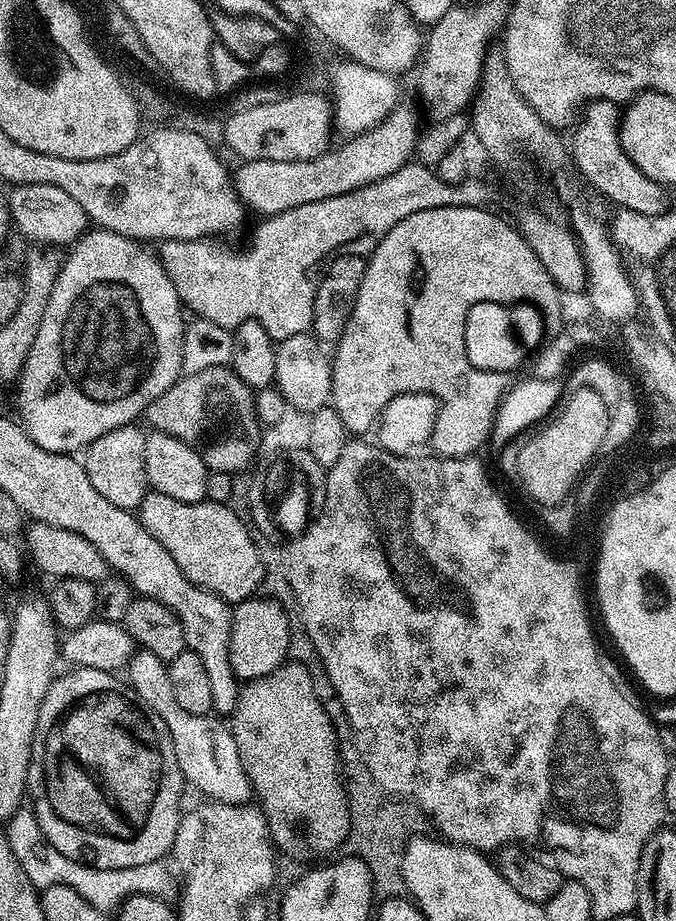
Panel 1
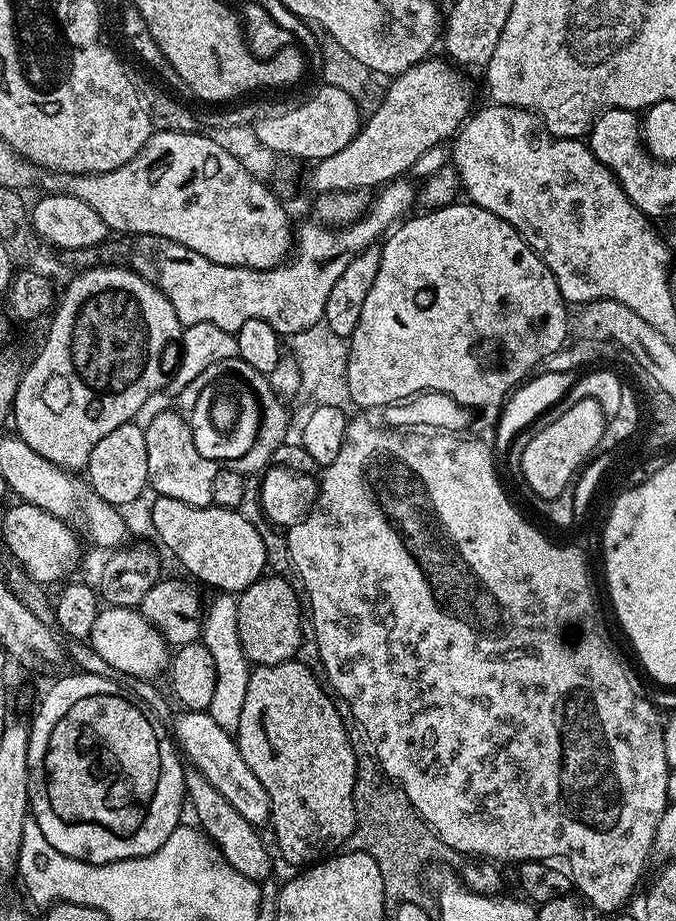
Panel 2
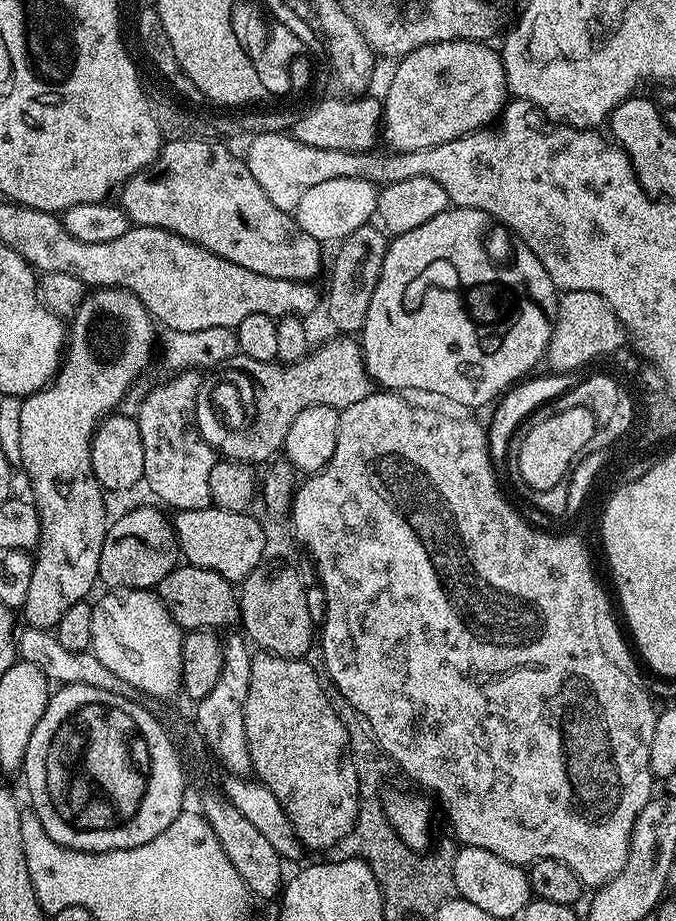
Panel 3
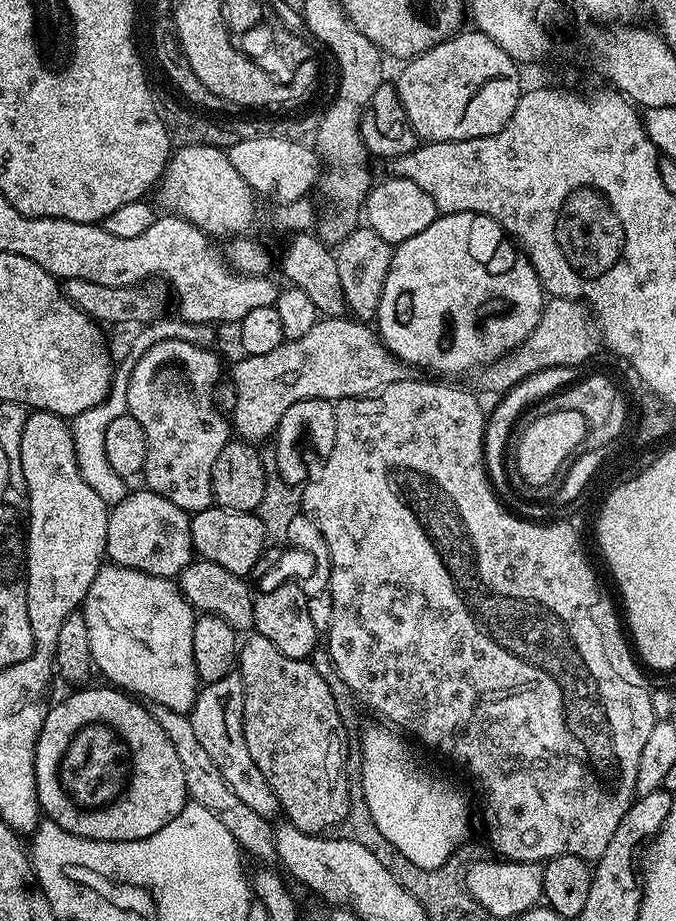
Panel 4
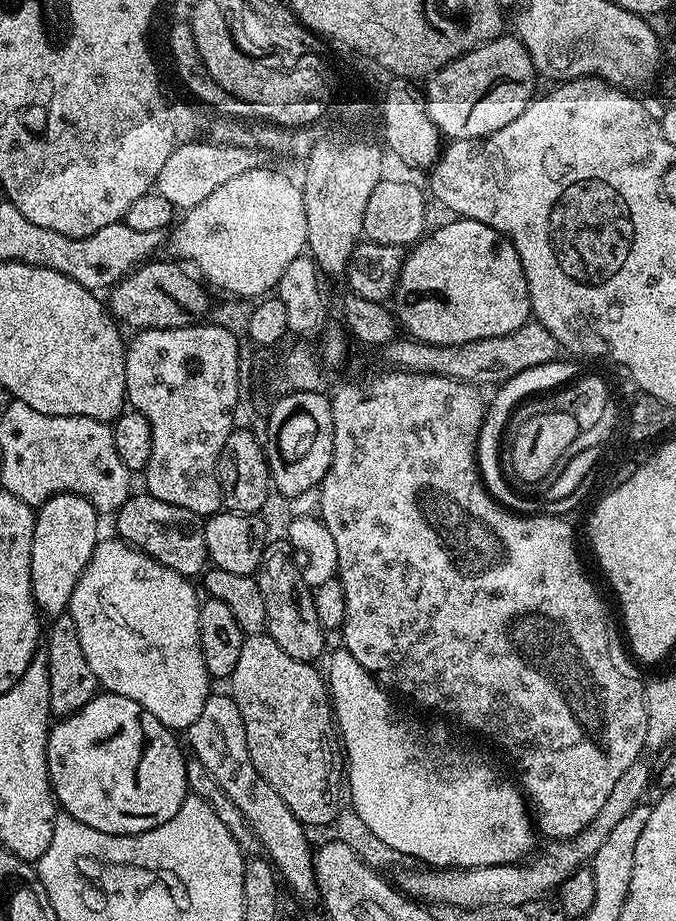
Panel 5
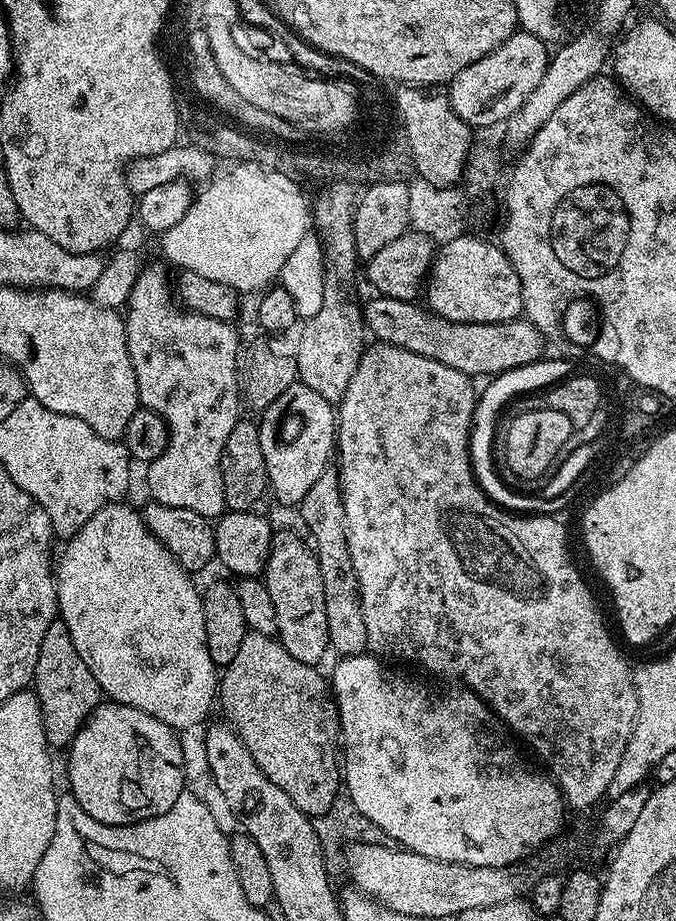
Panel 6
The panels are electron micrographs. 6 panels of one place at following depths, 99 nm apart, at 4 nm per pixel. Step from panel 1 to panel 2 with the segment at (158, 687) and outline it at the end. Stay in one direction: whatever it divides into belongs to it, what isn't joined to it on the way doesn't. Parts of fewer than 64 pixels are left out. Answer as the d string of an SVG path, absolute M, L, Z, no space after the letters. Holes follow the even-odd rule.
M181 711L175 717L175 726L174 740L183 759L197 768L205 776L206 781L210 782L211 786L214 786L215 790L218 790L243 818L246 818L246 821L255 826L267 825L272 814L270 794L266 794L266 786L262 786L262 782L254 778L254 770L246 766L246 758L242 758L240 747L236 744L233 735L222 730L222 726L218 726L218 722L210 718L208 711Z

